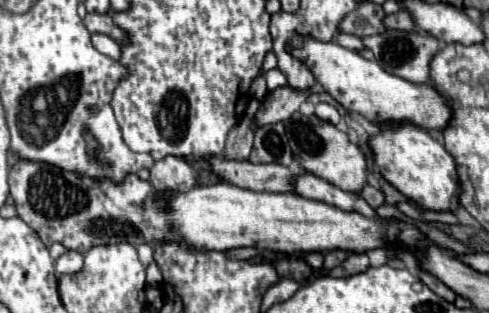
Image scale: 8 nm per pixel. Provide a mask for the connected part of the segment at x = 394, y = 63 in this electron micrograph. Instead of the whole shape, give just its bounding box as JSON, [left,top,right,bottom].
[362,30,438,84]

